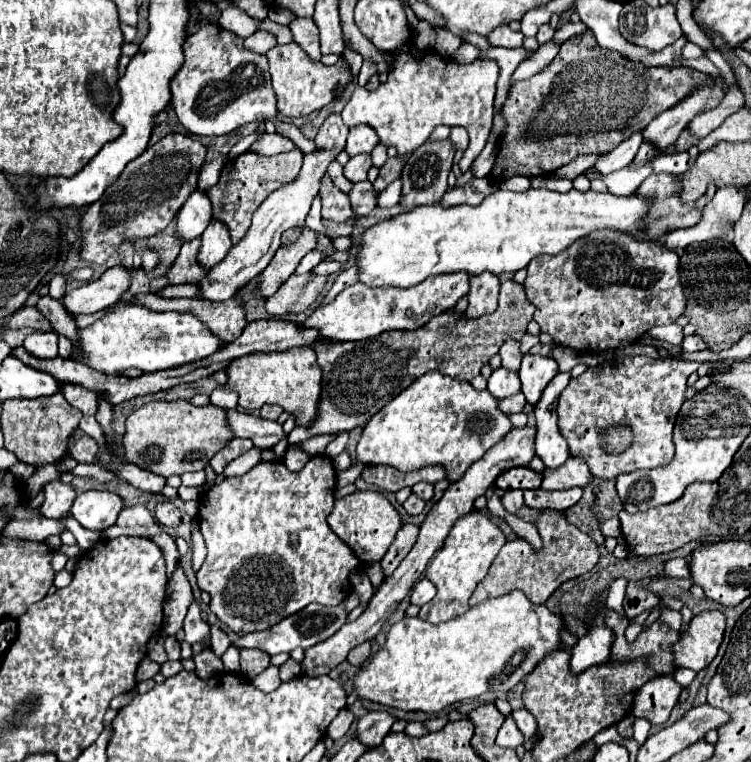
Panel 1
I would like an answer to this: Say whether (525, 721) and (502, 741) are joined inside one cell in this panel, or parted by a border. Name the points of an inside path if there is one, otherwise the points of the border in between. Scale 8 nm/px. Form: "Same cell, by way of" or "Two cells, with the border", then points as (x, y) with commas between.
Two cells, with the border (511, 716), (515, 720), (515, 723), (517, 724), (519, 731), (521, 731), (521, 733), (524, 735), (524, 738), (527, 741)

